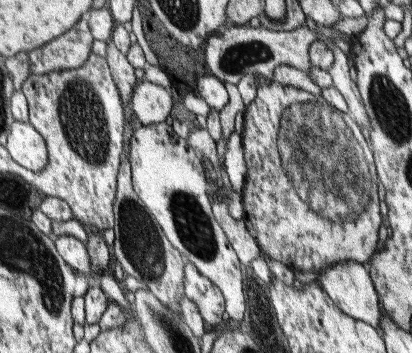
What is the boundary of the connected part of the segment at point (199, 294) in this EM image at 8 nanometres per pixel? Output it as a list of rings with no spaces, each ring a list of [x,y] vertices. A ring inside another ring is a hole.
[[[188,260],[184,262],[184,294],[194,302],[206,324],[218,326],[222,312],[226,312],[226,302],[222,302],[220,288],[210,278],[202,276]]]

